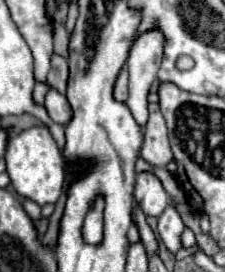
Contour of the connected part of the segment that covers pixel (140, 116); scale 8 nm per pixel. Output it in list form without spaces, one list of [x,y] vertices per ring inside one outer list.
[[[155,26],[137,36],[137,40],[131,48],[131,54],[127,58],[129,98],[125,104],[129,106],[137,124],[141,124],[141,126],[145,126],[145,122],[147,122],[147,94],[149,94],[149,86],[157,78],[157,72],[161,66],[163,46],[165,46],[163,32]]]

